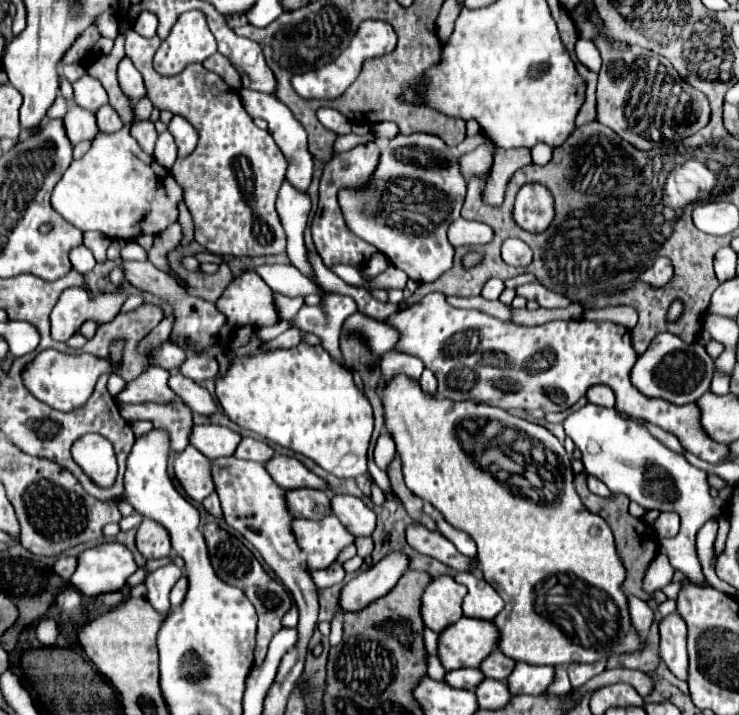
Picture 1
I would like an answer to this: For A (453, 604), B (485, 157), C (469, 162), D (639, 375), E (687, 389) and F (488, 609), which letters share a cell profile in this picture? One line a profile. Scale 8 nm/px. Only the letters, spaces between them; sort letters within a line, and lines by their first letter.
A
B C
D E
F

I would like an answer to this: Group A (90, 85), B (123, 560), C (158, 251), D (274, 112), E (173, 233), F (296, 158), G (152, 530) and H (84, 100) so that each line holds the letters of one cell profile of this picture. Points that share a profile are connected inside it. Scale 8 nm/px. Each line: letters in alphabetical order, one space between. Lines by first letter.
A H
B
C E
D F
G

